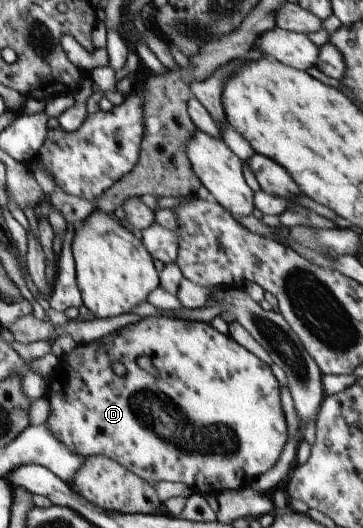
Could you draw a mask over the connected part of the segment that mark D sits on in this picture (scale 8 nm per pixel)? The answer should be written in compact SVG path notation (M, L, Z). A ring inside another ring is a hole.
M146 316L138 322L122 326L99 340L87 344L78 344L69 353L61 354L58 357L56 369L51 373L46 386L45 398L49 401L51 410L45 425L55 438L64 443L70 451L84 458L86 456L105 455L153 486L158 482L182 482L190 487L193 492L203 496L215 495L217 491L223 492L224 490L249 487L259 475L274 467L289 439L286 417L280 402L281 385L272 373L270 365L238 344L228 334L218 332L210 322L187 320L176 316ZM142 355L150 357L154 367L158 370L157 377L150 375L138 366L136 359L142 357ZM114 361L120 361L124 364L127 371L125 376L118 376L112 370Z

